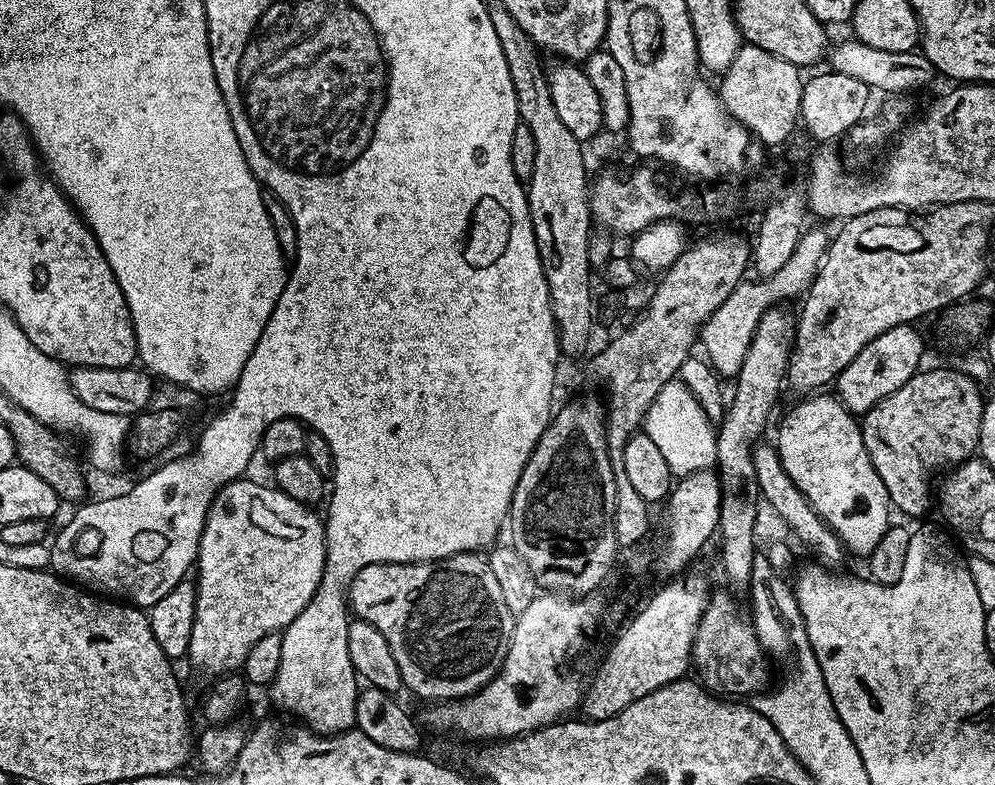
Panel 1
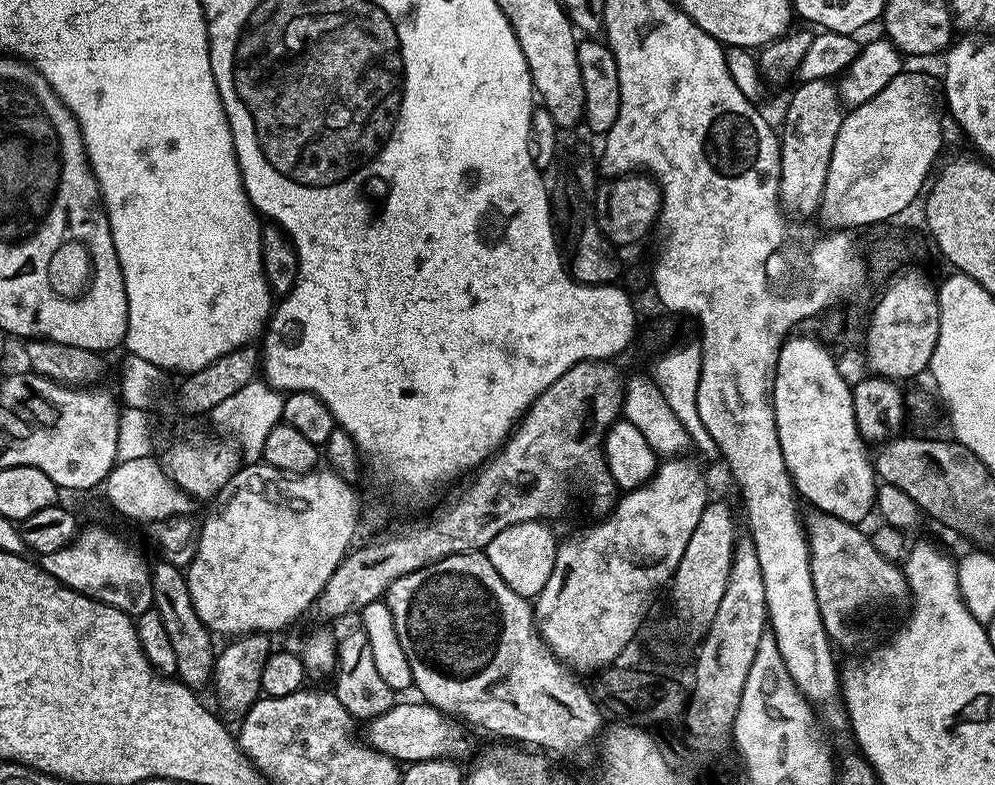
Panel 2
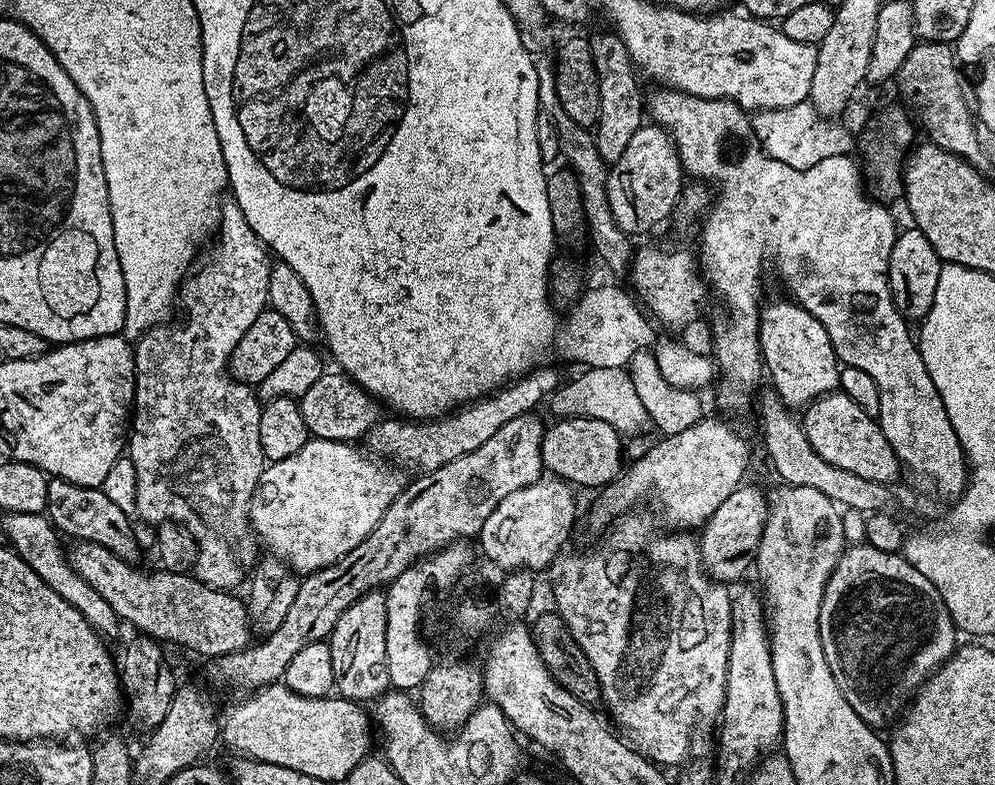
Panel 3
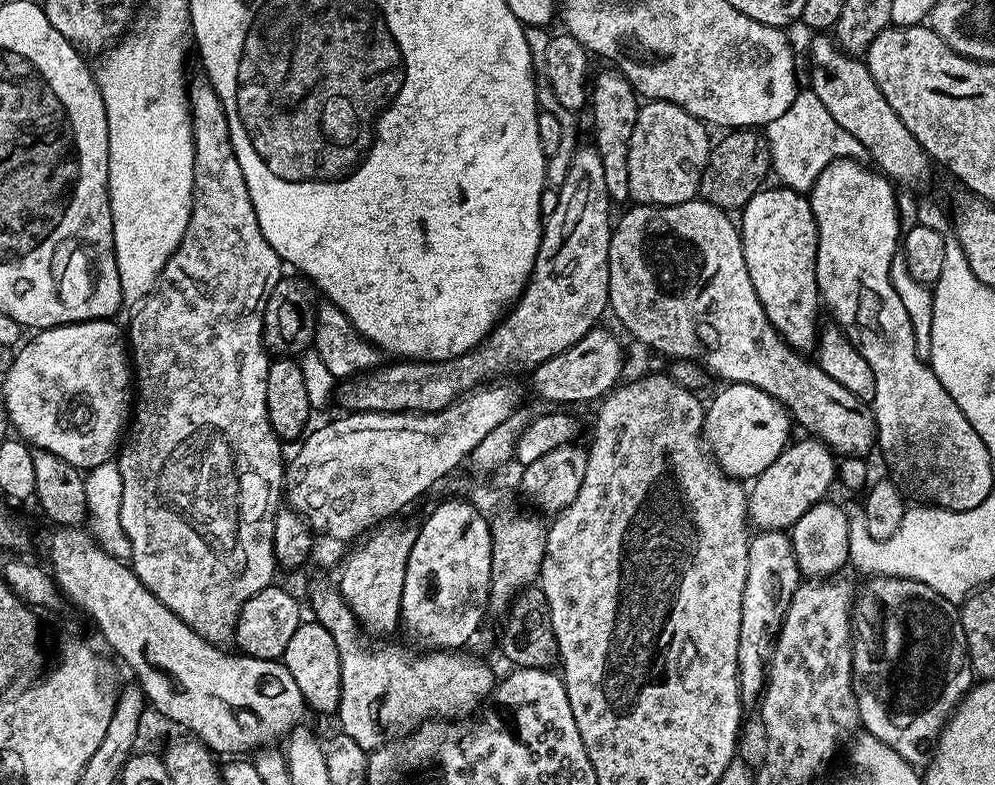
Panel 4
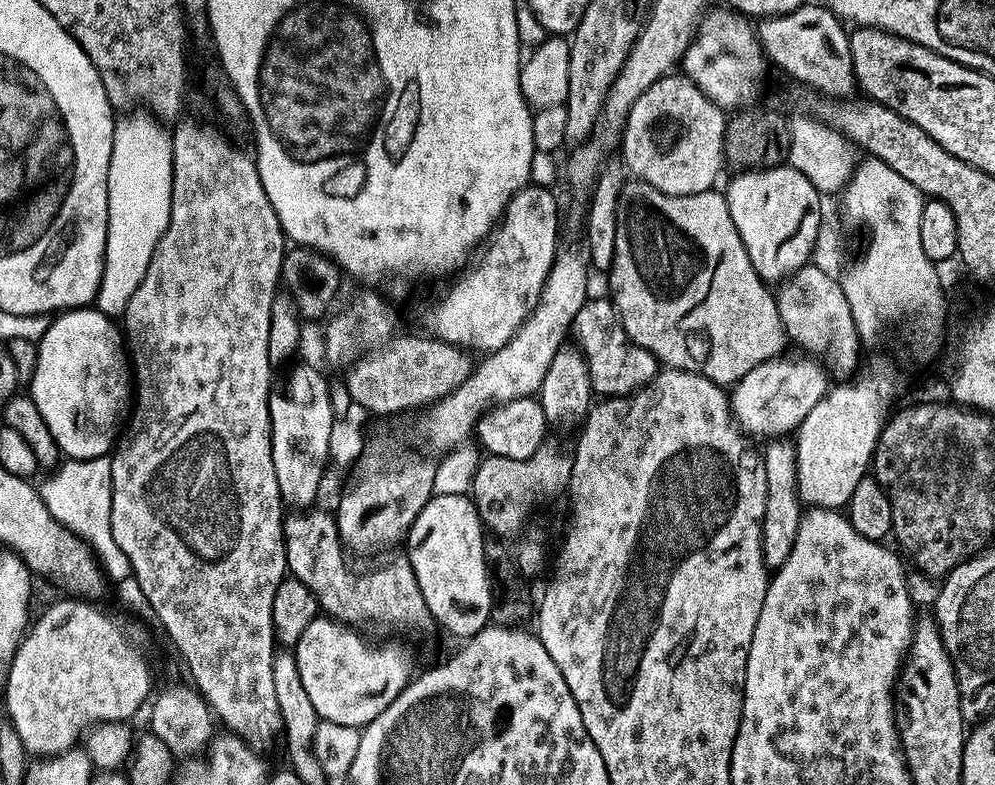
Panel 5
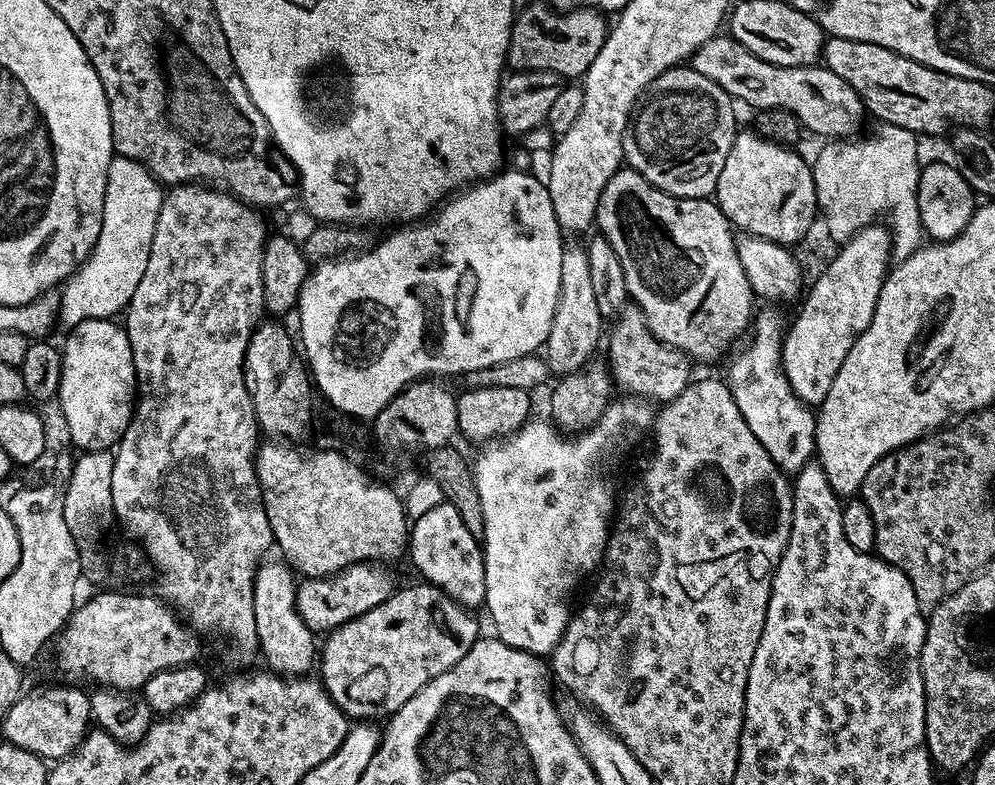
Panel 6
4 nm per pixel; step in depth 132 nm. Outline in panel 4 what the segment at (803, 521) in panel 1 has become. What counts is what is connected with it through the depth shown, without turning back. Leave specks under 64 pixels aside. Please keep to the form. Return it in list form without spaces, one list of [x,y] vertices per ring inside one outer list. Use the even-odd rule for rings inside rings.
[[[872,576],[864,585],[859,585],[852,601],[852,688],[856,692],[856,705],[860,715],[860,724],[867,735],[878,738],[878,742],[886,742],[890,750],[897,754],[902,754],[906,762],[917,766],[927,765],[932,749],[936,747],[936,740],[940,737],[940,731],[947,724],[952,713],[956,711],[960,701],[972,687],[974,683],[974,673],[972,663],[968,657],[968,647],[966,646],[966,634],[962,630],[962,622],[957,605],[951,600],[942,598],[938,590],[930,590],[926,582],[918,582],[910,578],[898,578],[897,576]]]

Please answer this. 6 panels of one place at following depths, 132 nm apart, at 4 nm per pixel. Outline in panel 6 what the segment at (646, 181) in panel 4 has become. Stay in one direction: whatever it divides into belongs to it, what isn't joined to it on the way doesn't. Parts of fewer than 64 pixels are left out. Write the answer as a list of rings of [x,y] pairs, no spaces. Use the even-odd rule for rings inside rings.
[[[691,66],[667,68],[661,76],[654,78],[654,82],[650,82],[650,86],[640,97],[626,126],[624,131],[624,159],[627,167],[633,168],[638,174],[642,174],[642,178],[646,178],[656,188],[669,192],[671,196],[694,198],[695,200],[711,197],[716,190],[718,174],[722,174],[722,165],[726,163],[726,154],[730,154],[730,146],[738,131],[736,112],[732,109],[732,104],[734,105],[733,97],[729,96],[726,90],[722,90],[722,86],[710,82],[710,78],[702,78],[702,74],[698,74]]]

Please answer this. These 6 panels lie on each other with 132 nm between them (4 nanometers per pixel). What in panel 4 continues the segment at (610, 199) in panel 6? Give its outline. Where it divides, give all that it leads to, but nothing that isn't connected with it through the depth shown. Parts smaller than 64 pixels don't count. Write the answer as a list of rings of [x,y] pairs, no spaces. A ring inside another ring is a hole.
[[[687,200],[681,204],[637,204],[631,205],[629,212],[624,212],[615,221],[612,237],[610,238],[610,250],[608,251],[608,261],[610,262],[610,290],[608,291],[608,306],[611,315],[616,315],[620,319],[620,324],[628,328],[628,332],[636,340],[641,340],[648,348],[653,348],[656,352],[661,352],[664,356],[670,356],[673,361],[691,360],[700,365],[705,373],[713,376],[721,376],[724,382],[733,384],[749,384],[766,394],[770,394],[774,399],[783,404],[789,417],[796,420],[805,428],[809,437],[815,438],[820,443],[825,444],[833,453],[841,457],[863,457],[876,444],[876,417],[872,414],[872,409],[865,401],[860,400],[846,386],[834,382],[830,374],[821,370],[820,365],[813,362],[807,355],[801,354],[796,349],[790,347],[774,330],[774,326],[768,318],[766,312],[762,310],[762,302],[758,302],[758,294],[754,294],[754,282],[750,282],[750,274],[746,270],[746,258],[742,254],[740,245],[740,230],[737,221],[723,208],[714,206],[710,202],[701,200]]]

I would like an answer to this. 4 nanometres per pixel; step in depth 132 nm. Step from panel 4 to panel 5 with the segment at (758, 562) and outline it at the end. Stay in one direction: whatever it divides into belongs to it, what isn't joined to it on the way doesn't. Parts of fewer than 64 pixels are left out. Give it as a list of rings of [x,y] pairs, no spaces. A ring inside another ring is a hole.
[[[772,438],[762,448],[766,470],[766,514],[762,522],[762,554],[764,563],[775,570],[790,558],[794,538],[798,538],[798,526],[802,515],[802,501],[796,490],[796,445],[788,438]]]

